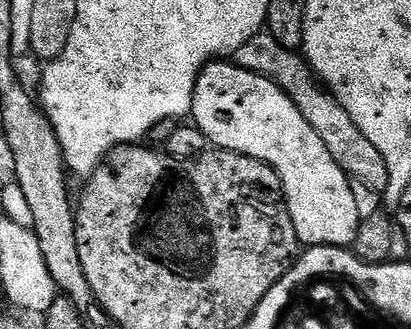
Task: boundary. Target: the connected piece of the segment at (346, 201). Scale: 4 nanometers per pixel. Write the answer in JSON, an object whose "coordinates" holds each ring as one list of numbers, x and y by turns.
{"coordinates":[[235,62,207,64,196,79,190,116,191,119,196,119,193,120,195,127,206,134,209,145,225,152,249,155,276,171,280,183,284,185,284,200,288,203,290,218,294,222,294,230,301,245,310,248,348,248,355,242,361,218,358,214,358,202,354,202,352,181,338,166,338,162,330,158,326,142,322,142,322,138,314,134,314,126,310,126,306,118,302,118,302,110,298,110,298,106,294,106,294,102,290,102,288,95,274,86,274,82,258,74,250,74,250,70,242,70]]}

